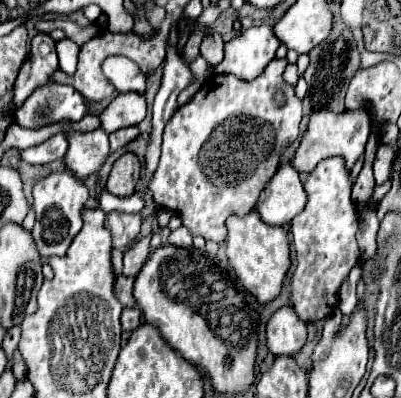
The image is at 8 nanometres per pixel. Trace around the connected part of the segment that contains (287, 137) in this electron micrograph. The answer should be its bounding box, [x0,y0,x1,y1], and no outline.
[149,59,303,243]

